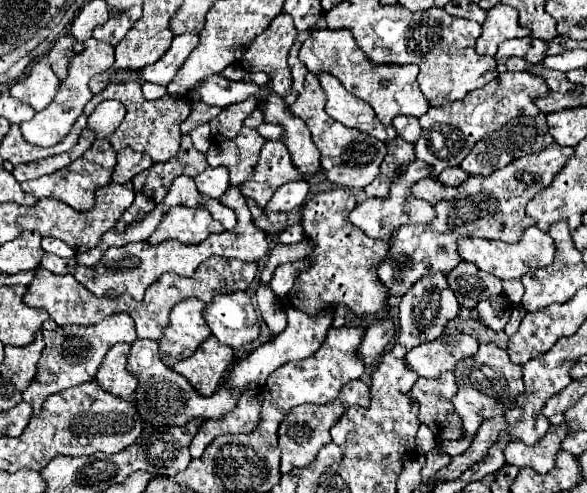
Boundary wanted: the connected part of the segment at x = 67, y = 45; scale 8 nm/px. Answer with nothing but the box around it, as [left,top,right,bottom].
[47,34,75,80]

